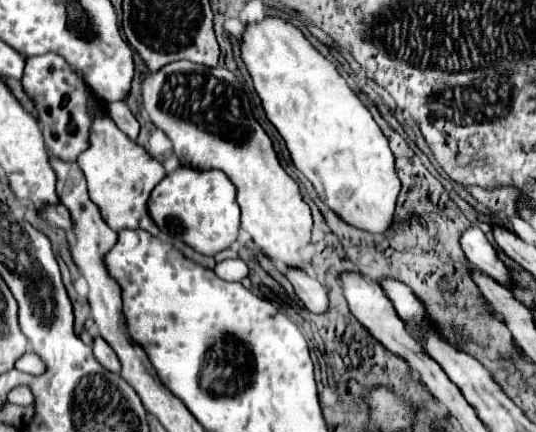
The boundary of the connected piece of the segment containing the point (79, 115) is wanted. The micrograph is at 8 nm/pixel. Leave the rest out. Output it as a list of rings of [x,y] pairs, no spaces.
[[[54,52],[26,58],[24,76],[20,82],[28,98],[34,102],[38,120],[42,122],[48,152],[62,162],[76,162],[78,156],[90,146],[90,128],[94,124],[96,112],[108,112],[108,106],[98,98],[96,104],[90,106],[90,90],[86,82],[78,74],[74,74],[70,64],[62,56]]]

